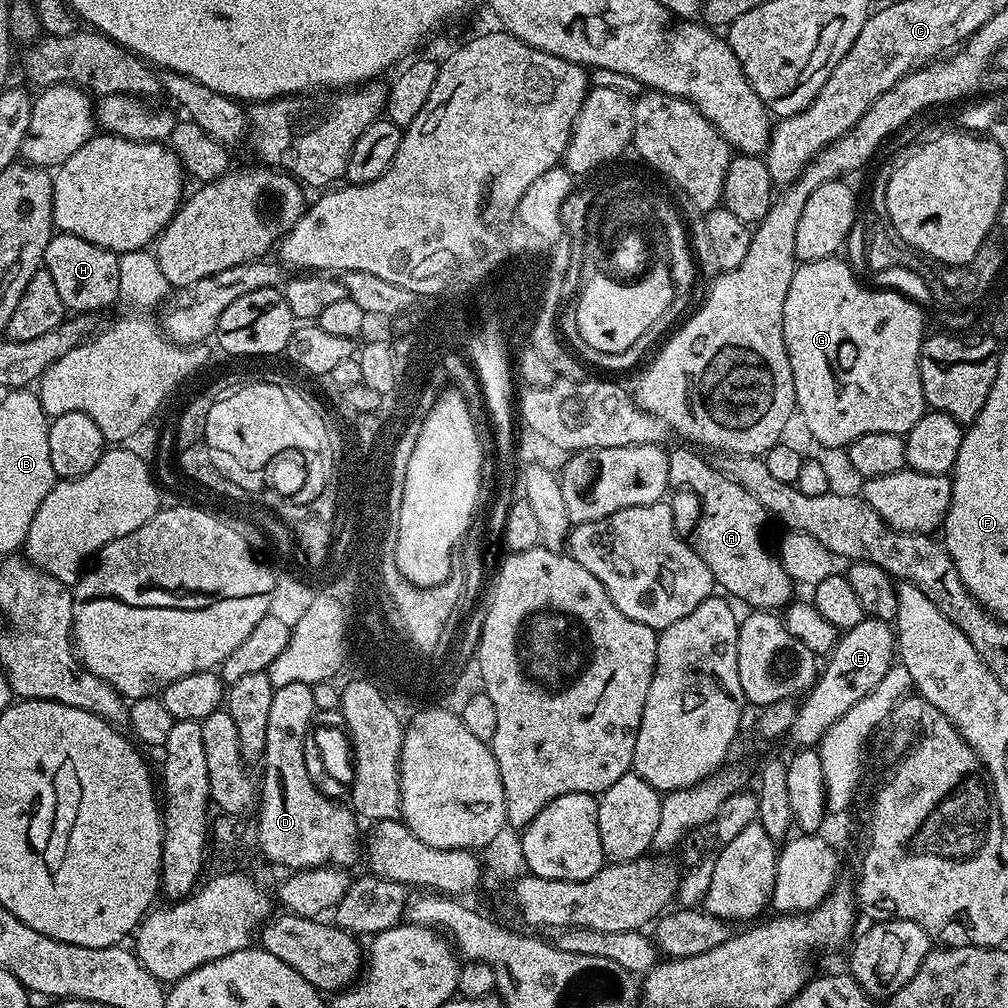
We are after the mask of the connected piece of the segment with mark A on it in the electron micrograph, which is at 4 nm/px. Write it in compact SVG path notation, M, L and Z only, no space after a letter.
M688 446L680 447L684 448L671 449L668 452L668 483L693 491L701 500L701 518L697 522L694 533L694 547L702 562L706 562L706 566L711 570L713 581L719 587L721 584L725 588L723 591L729 597L737 596L738 599L745 600L749 604L747 607L752 610L780 610L792 603L794 581L788 577L786 570L780 564L779 555L775 551L767 552L764 549L764 540L760 537L760 527L763 526L764 520L766 521L764 507L751 494L746 494L742 486L730 482L730 478L726 478L709 461L707 464L699 456L701 455L699 451Z

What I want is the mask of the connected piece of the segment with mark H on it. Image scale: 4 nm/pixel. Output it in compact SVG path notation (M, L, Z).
M58 232L52 236L51 242L47 244L43 265L54 280L54 286L58 289L58 296L62 299L65 309L76 314L92 314L94 310L100 310L112 304L115 305L119 301L118 257L117 253L110 251L108 248L86 242L85 239L78 238L77 235Z

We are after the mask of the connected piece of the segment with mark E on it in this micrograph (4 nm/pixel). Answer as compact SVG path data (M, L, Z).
M865 618L858 622L858 626L847 629L823 661L816 683L799 703L790 733L790 739L800 744L796 746L808 750L819 745L826 730L830 730L830 726L834 726L834 722L838 722L838 718L842 718L842 714L854 706L854 702L866 698L866 694L870 694L870 690L874 690L874 686L886 678L886 670L892 668L897 652L896 634L893 625L887 620Z

